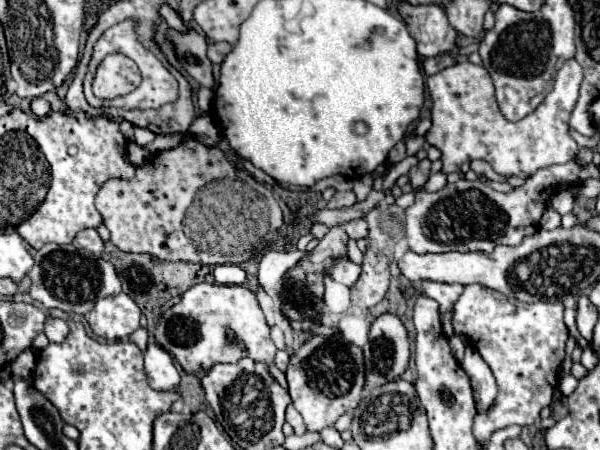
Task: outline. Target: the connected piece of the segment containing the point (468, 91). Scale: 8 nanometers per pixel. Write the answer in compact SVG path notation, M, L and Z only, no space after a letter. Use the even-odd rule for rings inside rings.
M567 60L555 76L553 90L545 96L545 100L523 120L509 122L499 110L493 96L493 84L489 74L481 66L469 66L469 62L453 64L441 70L435 76L427 76L427 90L433 100L431 120L433 126L427 132L425 140L431 146L441 150L443 172L459 172L463 162L471 162L473 158L487 160L493 170L501 176L521 176L529 178L531 172L551 166L565 164L577 156L577 142L569 138L569 116L579 98L579 86L583 80L583 68L577 60ZM473 74L473 78L469 78Z

